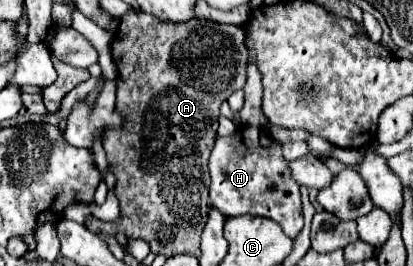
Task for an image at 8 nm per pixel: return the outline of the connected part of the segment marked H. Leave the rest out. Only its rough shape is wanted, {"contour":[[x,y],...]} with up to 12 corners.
{"contour":[[265,129],[217,137],[209,197],[295,239],[299,185]]}

